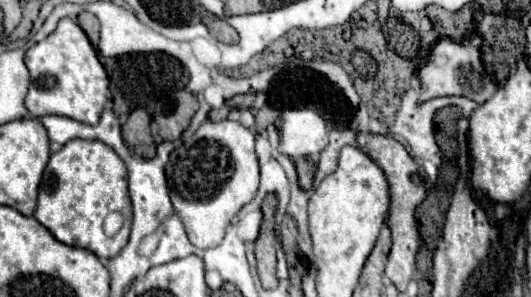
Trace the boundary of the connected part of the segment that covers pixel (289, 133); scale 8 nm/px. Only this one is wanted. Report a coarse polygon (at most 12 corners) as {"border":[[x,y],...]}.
{"border":[[285,109],[275,126],[280,153],[318,155],[326,120],[312,109]]}

